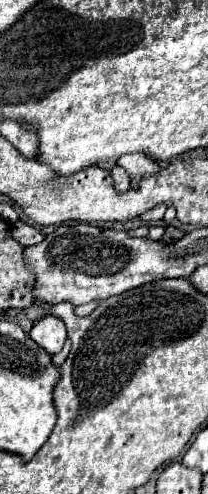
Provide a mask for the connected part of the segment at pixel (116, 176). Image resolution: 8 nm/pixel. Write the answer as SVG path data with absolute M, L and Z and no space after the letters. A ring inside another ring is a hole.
M116 165L116 167L110 171L110 175L112 175L112 179L114 179L116 193L126 193L126 191L130 189L130 179L128 179L128 175L126 175L126 171L124 171L122 167Z

